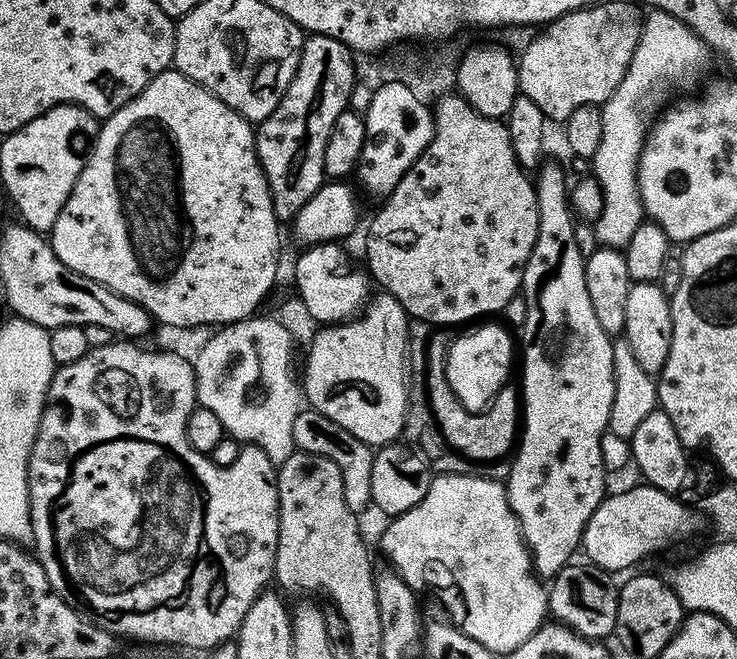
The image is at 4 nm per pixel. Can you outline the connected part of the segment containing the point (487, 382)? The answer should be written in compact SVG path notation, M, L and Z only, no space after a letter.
M484 324L476 330L454 339L447 347L445 383L451 389L453 396L459 401L464 409L468 409L468 402L464 396L476 394L478 407L485 410L492 400L503 391L512 364L514 352L510 342L510 331L505 325Z

